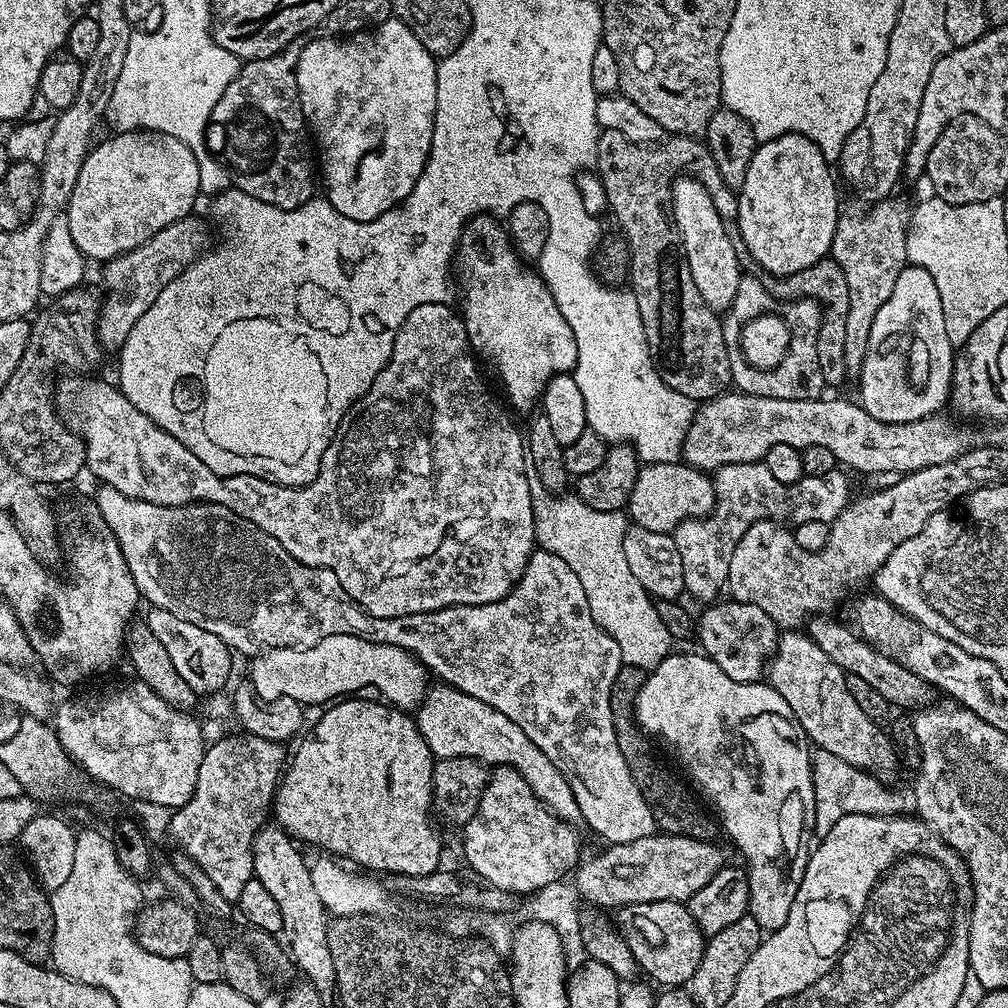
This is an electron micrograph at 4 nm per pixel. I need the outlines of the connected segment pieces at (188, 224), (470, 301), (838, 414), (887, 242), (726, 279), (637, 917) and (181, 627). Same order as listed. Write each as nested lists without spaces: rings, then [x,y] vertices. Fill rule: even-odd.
[[[193,214],[178,222],[170,222],[166,230],[153,232],[150,242],[142,242],[142,246],[116,256],[103,265],[104,284],[109,292],[108,297],[103,297],[96,323],[96,337],[100,340],[101,348],[123,348],[126,338],[130,338],[130,330],[134,330],[134,322],[138,322],[138,318],[142,318],[142,314],[154,306],[154,298],[158,298],[165,286],[174,282],[174,278],[178,278],[178,274],[182,274],[182,270],[189,268],[205,251],[208,232],[198,216]]]
[[[492,214],[473,216],[460,236],[460,246],[456,249],[454,260],[457,265],[460,263],[460,284],[464,287],[462,319],[473,353],[481,361],[489,360],[493,370],[500,375],[504,392],[508,395],[507,403],[513,409],[530,408],[535,402],[537,405],[544,395],[544,387],[555,376],[563,372],[571,373],[575,369],[576,343],[566,318],[562,318],[544,280],[533,269],[532,272],[528,269],[531,267],[516,251],[507,227],[496,220],[499,219]]]
[[[729,390],[722,396],[716,396],[713,400],[703,401],[696,409],[696,417],[692,420],[692,425],[688,427],[688,433],[684,439],[684,447],[682,449],[683,463],[688,464],[692,468],[699,469],[707,474],[715,473],[717,468],[722,466],[730,466],[731,464],[754,464],[763,461],[766,450],[770,450],[770,446],[794,446],[795,448],[805,448],[806,446],[826,446],[826,450],[830,450],[830,454],[834,454],[837,465],[843,466],[845,469],[853,468],[856,472],[896,472],[892,474],[907,474],[917,472],[926,466],[942,466],[942,462],[954,462],[954,458],[958,458],[962,454],[966,454],[974,446],[972,440],[976,436],[976,432],[972,428],[963,428],[960,424],[951,424],[944,417],[944,414],[927,416],[921,420],[914,422],[902,422],[901,424],[887,424],[886,422],[878,422],[878,418],[874,418],[859,403],[848,400],[828,400],[829,398],[821,398],[819,400],[783,400],[782,398],[766,398],[765,396],[750,396],[747,392],[739,390]]]
[[[893,194],[887,200],[877,200],[867,205],[865,212],[852,212],[841,215],[836,224],[836,233],[832,243],[831,259],[842,266],[846,274],[846,287],[850,289],[850,310],[846,310],[846,370],[848,376],[859,377],[860,368],[866,358],[866,348],[870,346],[870,326],[882,302],[890,298],[898,274],[907,268],[908,224],[911,221],[913,205],[907,204],[899,194]]]
[[[681,174],[673,180],[670,211],[672,222],[680,234],[680,247],[684,249],[684,257],[690,266],[690,278],[694,278],[694,286],[698,286],[698,294],[702,294],[706,306],[710,306],[713,312],[723,313],[734,302],[742,277],[741,253],[733,233],[726,230],[710,194],[693,176]]]
[[[679,900],[638,902],[617,907],[614,923],[626,938],[639,971],[653,976],[660,986],[684,986],[704,957],[706,937],[696,925],[687,903]]]
[[[149,607],[146,623],[148,629],[166,646],[166,654],[170,654],[170,662],[174,662],[174,670],[186,678],[186,682],[198,694],[216,694],[228,680],[232,672],[233,653],[220,640],[210,634],[210,630],[202,630],[202,626],[194,626],[194,622],[186,622],[178,618],[178,614],[170,614],[170,610]]]

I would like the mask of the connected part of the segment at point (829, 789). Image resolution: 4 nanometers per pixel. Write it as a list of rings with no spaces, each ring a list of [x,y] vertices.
[[[816,748],[812,754],[812,777],[814,778],[814,802],[816,803],[817,837],[830,834],[834,822],[838,818],[846,818],[846,814],[870,814],[871,816],[902,816],[915,813],[915,791],[904,788],[887,788],[881,777],[863,772],[861,768],[850,766],[850,762],[842,762],[842,758],[834,758],[826,750]]]

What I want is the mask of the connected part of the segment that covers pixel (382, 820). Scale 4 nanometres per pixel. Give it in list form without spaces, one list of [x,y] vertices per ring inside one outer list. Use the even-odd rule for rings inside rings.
[[[344,698],[339,702],[333,703],[331,706],[325,707],[321,711],[325,712],[321,714],[320,721],[313,726],[312,733],[297,746],[296,753],[293,756],[291,753],[290,763],[283,773],[274,797],[275,823],[297,841],[303,842],[302,840],[305,840],[308,844],[317,844],[320,850],[323,850],[325,853],[335,854],[345,861],[353,860],[353,862],[348,862],[367,870],[369,873],[391,874],[397,872],[398,874],[422,874],[425,876],[437,871],[441,867],[440,840],[436,837],[436,832],[432,829],[431,822],[428,821],[428,811],[431,813],[434,808],[434,789],[432,786],[433,754],[422,738],[420,727],[418,727],[415,719],[407,711],[395,706],[389,706],[379,699],[376,699],[377,701],[360,699],[364,698]]]

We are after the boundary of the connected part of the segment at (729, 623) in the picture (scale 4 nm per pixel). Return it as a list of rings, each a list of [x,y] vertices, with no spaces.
[[[731,598],[725,604],[712,602],[704,613],[699,614],[695,635],[699,638],[703,655],[714,661],[734,682],[757,683],[765,675],[768,661],[776,650],[778,629],[775,622],[759,606],[750,606]]]

